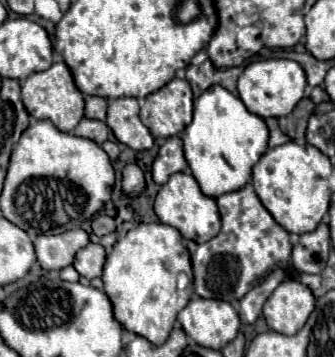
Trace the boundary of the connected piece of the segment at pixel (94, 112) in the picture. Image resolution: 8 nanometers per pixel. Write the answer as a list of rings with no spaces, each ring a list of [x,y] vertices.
[[[85,95],[85,117],[105,121],[107,115],[107,99]]]

